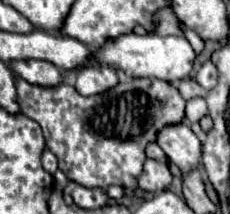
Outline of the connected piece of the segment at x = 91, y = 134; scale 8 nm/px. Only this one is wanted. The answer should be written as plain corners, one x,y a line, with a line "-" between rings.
16,78
16,90
22,114
28,114
42,126
46,146
58,158
58,166
68,180
104,192
110,184
134,190
146,160
146,146
156,142
164,126
180,124
186,118
186,102
176,86
156,78
118,82
118,86
96,96
80,96
74,86
64,82
44,88
22,78

